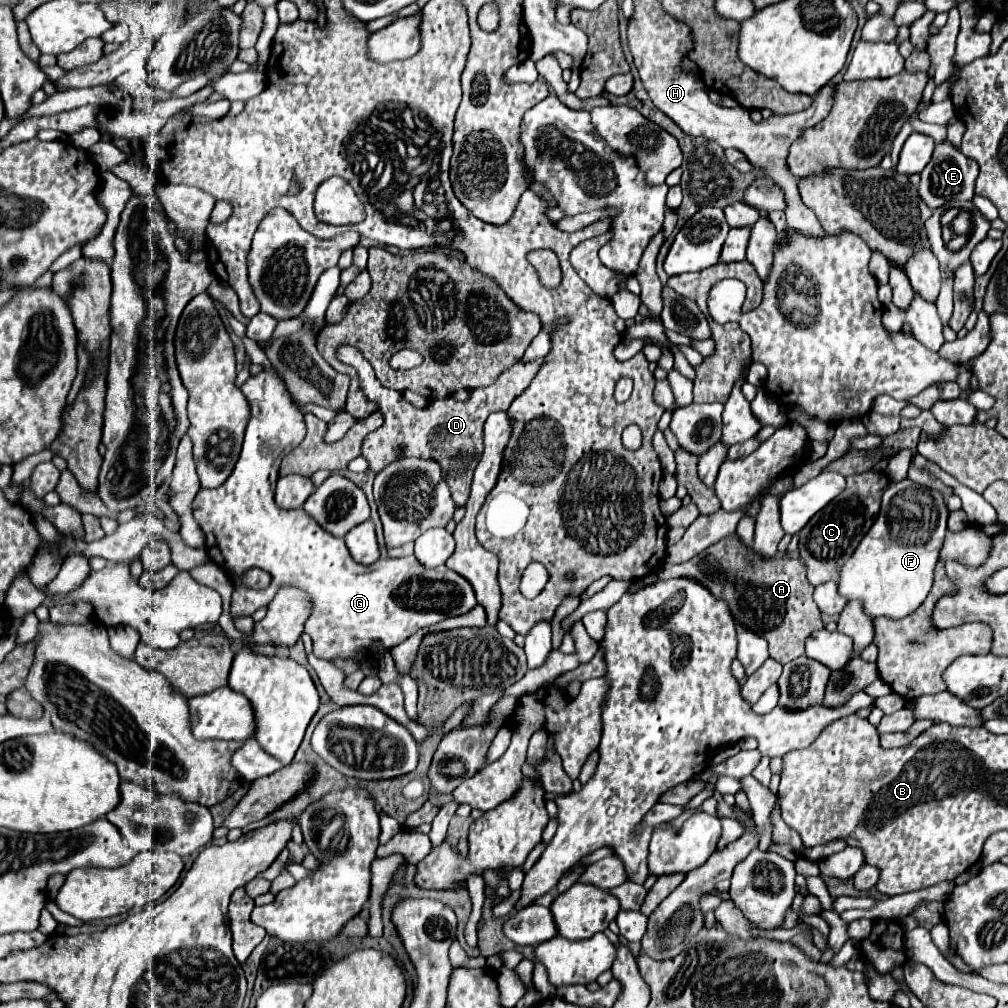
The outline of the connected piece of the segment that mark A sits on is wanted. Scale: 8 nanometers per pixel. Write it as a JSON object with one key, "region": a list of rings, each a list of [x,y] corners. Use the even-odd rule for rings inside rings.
{"region":[[[735,533],[707,547],[687,563],[665,563],[657,571],[657,577],[693,577],[703,583],[715,597],[729,603],[735,621],[745,623],[767,639],[769,655],[779,663],[801,657],[805,653],[805,639],[823,627],[821,611],[813,601],[813,585],[805,577],[805,563],[789,555],[783,555],[781,559],[773,557],[773,561],[761,559],[751,547],[745,547]],[[747,559],[753,559],[753,567],[747,565]]]}

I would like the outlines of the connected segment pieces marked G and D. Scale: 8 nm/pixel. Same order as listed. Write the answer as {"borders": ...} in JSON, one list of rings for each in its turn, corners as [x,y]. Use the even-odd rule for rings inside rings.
{"borders":[[[[263,371],[259,375],[251,375],[241,385],[243,395],[251,405],[251,419],[245,431],[243,449],[239,461],[227,481],[217,489],[199,489],[193,499],[193,517],[203,529],[207,541],[209,557],[229,573],[243,573],[251,567],[259,567],[271,573],[271,585],[263,591],[247,589],[237,585],[237,601],[231,601],[231,617],[235,615],[253,615],[259,607],[267,605],[275,593],[285,585],[295,585],[297,589],[309,593],[313,601],[313,611],[309,621],[305,621],[305,633],[313,639],[313,653],[319,659],[335,659],[335,657],[351,657],[355,651],[369,649],[375,641],[381,641],[383,647],[391,649],[405,641],[415,631],[435,625],[447,617],[463,615],[475,607],[475,593],[473,587],[465,577],[451,571],[449,567],[427,569],[421,567],[419,561],[409,557],[399,559],[379,559],[373,565],[359,565],[351,559],[349,551],[345,549],[343,539],[335,539],[327,531],[323,531],[303,509],[279,509],[273,501],[273,493],[279,478],[279,468],[283,455],[289,453],[299,445],[305,437],[305,419],[303,413],[293,403],[285,381],[275,371]]],[[[343,345],[343,347],[339,347],[337,357],[339,357],[339,361],[357,369],[359,387],[361,387],[363,395],[369,401],[377,403],[377,411],[381,411],[383,419],[385,419],[381,429],[377,429],[377,431],[369,433],[369,437],[365,437],[363,447],[361,447],[361,457],[367,459],[369,471],[379,473],[385,465],[389,465],[391,459],[399,457],[397,447],[403,445],[405,447],[403,455],[433,459],[441,465],[441,475],[445,477],[445,483],[451,489],[451,497],[455,501],[455,507],[463,507],[467,503],[471,477],[473,477],[473,471],[479,463],[481,451],[483,451],[483,423],[485,423],[485,419],[495,411],[507,411],[509,405],[513,403],[513,399],[517,395],[521,395],[523,389],[531,383],[539,365],[543,363],[543,359],[537,359],[533,363],[517,361],[511,369],[503,371],[493,385],[473,389],[467,401],[455,401],[455,399],[447,397],[447,399],[431,401],[425,409],[417,409],[417,407],[409,405],[399,391],[381,387],[371,363],[363,357],[363,353],[359,349],[355,349],[351,345]]]]}

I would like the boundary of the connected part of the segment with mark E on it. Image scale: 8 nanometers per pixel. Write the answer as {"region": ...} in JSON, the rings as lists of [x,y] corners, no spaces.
{"region":[[[947,139],[935,143],[935,155],[931,157],[929,165],[921,171],[921,183],[917,187],[919,197],[927,203],[927,207],[937,209],[949,201],[969,201],[975,195],[975,179],[979,173],[977,161],[965,157],[955,145]]]}

